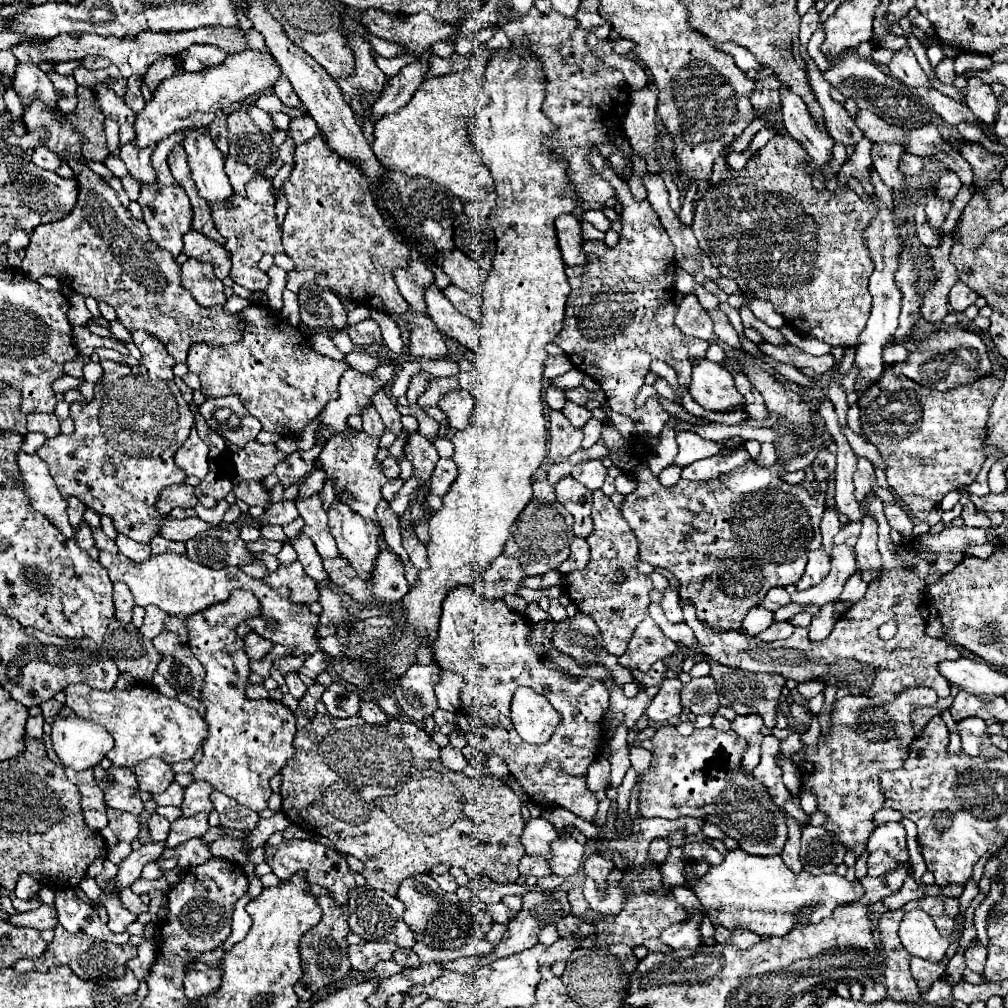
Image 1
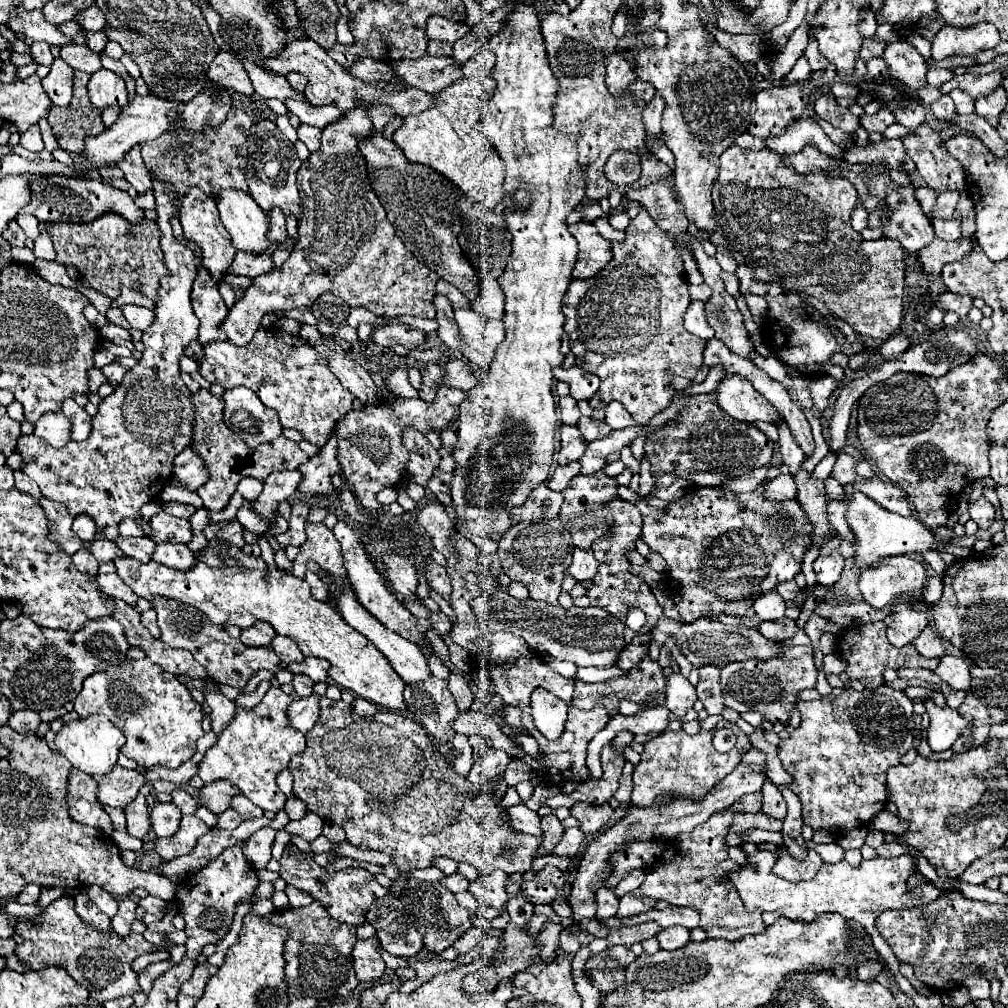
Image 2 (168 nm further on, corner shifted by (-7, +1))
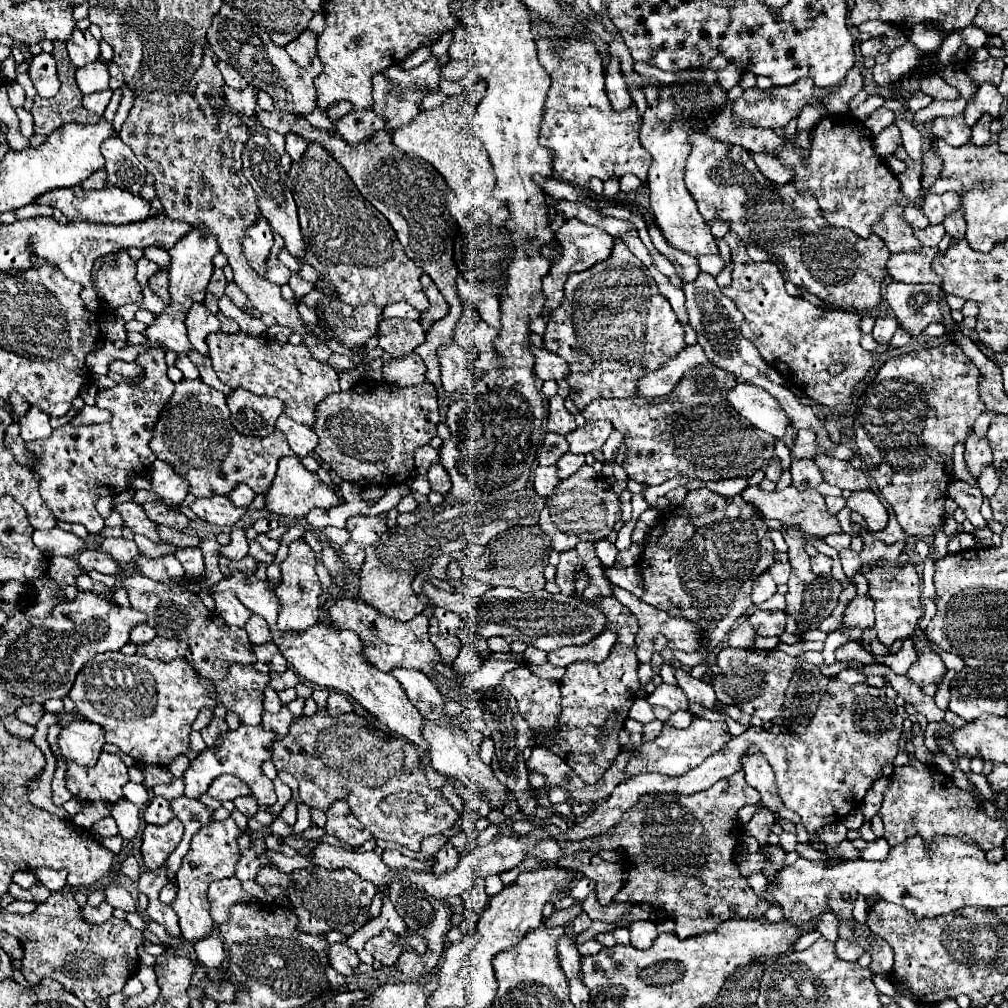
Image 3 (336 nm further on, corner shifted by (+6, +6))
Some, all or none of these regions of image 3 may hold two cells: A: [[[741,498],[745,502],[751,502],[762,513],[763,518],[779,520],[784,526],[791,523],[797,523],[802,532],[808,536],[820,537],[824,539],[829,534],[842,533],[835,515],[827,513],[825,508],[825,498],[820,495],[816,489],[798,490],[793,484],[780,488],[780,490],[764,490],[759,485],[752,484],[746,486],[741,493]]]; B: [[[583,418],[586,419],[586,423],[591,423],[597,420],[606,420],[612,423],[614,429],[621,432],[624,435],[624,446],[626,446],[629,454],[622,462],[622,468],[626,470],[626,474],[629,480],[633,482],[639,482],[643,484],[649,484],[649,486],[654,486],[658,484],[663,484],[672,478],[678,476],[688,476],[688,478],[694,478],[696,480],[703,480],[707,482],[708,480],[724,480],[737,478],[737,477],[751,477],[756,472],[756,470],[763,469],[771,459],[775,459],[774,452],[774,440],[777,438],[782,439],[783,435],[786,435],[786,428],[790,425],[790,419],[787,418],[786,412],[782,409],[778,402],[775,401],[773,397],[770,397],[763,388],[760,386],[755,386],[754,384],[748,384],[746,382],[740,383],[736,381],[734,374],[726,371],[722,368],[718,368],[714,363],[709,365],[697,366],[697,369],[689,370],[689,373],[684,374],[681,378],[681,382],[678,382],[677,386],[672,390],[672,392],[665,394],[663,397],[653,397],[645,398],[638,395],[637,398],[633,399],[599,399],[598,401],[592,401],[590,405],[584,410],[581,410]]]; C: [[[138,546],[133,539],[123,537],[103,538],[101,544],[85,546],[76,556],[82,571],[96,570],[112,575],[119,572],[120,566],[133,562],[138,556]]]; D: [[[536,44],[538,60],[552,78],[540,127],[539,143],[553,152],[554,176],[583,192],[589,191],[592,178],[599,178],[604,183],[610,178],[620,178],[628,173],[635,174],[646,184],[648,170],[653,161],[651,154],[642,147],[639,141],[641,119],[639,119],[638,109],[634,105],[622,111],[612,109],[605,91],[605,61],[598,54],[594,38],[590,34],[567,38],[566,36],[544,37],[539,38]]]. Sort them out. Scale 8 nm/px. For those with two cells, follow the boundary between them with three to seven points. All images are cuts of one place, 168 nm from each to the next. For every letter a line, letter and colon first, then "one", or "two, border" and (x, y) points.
A: one
B: two, border (737, 382), (726, 393), (725, 399), (755, 427), (770, 433), (775, 438)
C: two, border (98, 545), (109, 555), (120, 565)
D: one

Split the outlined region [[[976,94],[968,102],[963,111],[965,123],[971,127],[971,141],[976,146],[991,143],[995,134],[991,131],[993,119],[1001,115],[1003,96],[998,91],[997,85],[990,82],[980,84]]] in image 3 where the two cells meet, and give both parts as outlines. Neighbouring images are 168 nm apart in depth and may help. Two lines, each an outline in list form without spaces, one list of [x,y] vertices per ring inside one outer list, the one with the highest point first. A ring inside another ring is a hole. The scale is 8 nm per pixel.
[[[984,82],[977,90],[963,111],[965,123],[969,127],[974,126],[983,114],[990,114],[992,119],[1001,115],[1003,96],[998,91],[997,85]]]
[[[983,114],[980,120],[978,120],[974,126],[971,126],[971,141],[973,141],[976,146],[986,145],[994,140],[995,134],[991,131],[992,122],[993,119],[990,114]]]

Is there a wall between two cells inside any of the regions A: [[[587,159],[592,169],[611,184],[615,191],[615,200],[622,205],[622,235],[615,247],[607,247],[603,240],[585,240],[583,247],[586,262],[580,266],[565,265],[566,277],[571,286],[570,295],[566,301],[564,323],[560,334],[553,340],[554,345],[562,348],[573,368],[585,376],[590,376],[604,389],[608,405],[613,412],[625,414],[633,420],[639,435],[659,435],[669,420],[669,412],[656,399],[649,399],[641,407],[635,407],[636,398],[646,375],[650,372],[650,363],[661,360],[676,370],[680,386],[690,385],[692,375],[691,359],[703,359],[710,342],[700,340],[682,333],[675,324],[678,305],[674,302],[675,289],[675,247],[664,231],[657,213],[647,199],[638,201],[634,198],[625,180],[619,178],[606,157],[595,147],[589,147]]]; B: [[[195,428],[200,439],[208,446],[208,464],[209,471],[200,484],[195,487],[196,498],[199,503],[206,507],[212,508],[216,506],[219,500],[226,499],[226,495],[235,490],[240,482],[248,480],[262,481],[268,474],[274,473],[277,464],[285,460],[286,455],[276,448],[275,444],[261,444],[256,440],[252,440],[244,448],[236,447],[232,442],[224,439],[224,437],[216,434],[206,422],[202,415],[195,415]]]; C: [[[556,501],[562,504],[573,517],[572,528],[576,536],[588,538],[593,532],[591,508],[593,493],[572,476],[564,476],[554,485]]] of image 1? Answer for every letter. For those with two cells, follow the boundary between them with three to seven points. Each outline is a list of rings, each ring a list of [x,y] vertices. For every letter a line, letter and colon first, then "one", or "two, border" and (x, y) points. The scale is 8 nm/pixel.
A: one
B: one
C: one

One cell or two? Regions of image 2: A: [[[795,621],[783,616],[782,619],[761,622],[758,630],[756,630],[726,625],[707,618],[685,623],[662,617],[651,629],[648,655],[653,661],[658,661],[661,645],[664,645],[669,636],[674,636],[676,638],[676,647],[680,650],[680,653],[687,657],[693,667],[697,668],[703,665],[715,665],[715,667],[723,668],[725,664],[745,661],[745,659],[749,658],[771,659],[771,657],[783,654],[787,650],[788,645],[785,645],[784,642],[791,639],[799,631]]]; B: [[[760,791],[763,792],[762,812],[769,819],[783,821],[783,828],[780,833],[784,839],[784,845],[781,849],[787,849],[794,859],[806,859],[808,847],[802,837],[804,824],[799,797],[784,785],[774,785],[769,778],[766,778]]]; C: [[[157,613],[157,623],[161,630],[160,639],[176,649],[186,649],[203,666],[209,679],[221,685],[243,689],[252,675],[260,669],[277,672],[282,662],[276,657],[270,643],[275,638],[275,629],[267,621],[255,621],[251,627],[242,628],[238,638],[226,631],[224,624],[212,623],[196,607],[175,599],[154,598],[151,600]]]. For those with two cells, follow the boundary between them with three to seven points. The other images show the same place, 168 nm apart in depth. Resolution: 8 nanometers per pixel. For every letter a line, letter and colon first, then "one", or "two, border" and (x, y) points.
A: two, border (758, 629), (768, 639), (783, 642)
B: two, border (778, 786), (777, 788), (785, 801), (785, 815), (781, 819)
C: two, border (237, 638), (248, 646), (269, 645)

